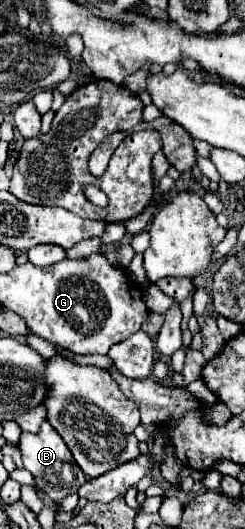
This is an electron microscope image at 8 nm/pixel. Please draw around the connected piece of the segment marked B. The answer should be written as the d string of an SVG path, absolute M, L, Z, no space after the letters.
M42 422L40 430L36 434L22 432L18 446L20 446L20 452L22 452L24 468L34 476L36 486L42 492L46 492L50 496L50 500L58 502L64 496L74 494L86 482L86 476L84 476L84 472L80 472L78 464L72 460L68 446L64 444L64 440L60 440L60 434L48 422Z

